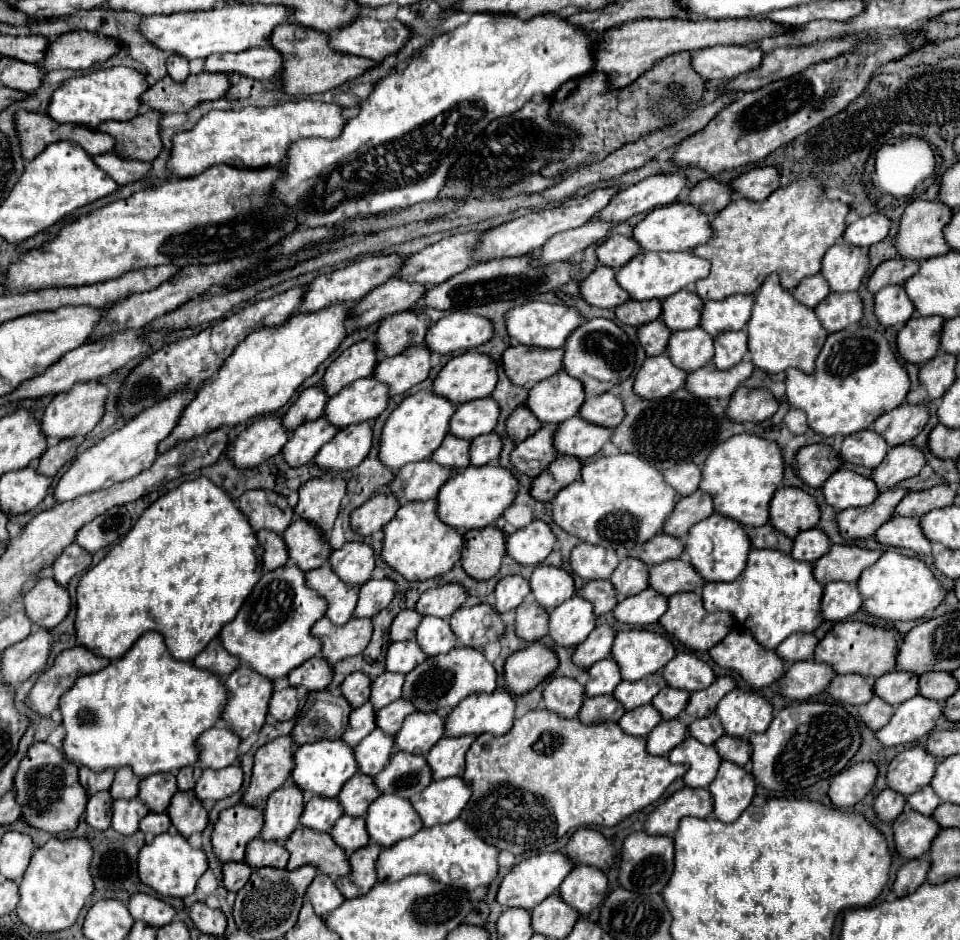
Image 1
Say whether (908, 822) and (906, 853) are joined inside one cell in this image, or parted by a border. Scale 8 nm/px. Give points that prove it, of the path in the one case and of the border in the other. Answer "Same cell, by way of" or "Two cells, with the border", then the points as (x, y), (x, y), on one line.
Same cell, by way of (905, 851)

